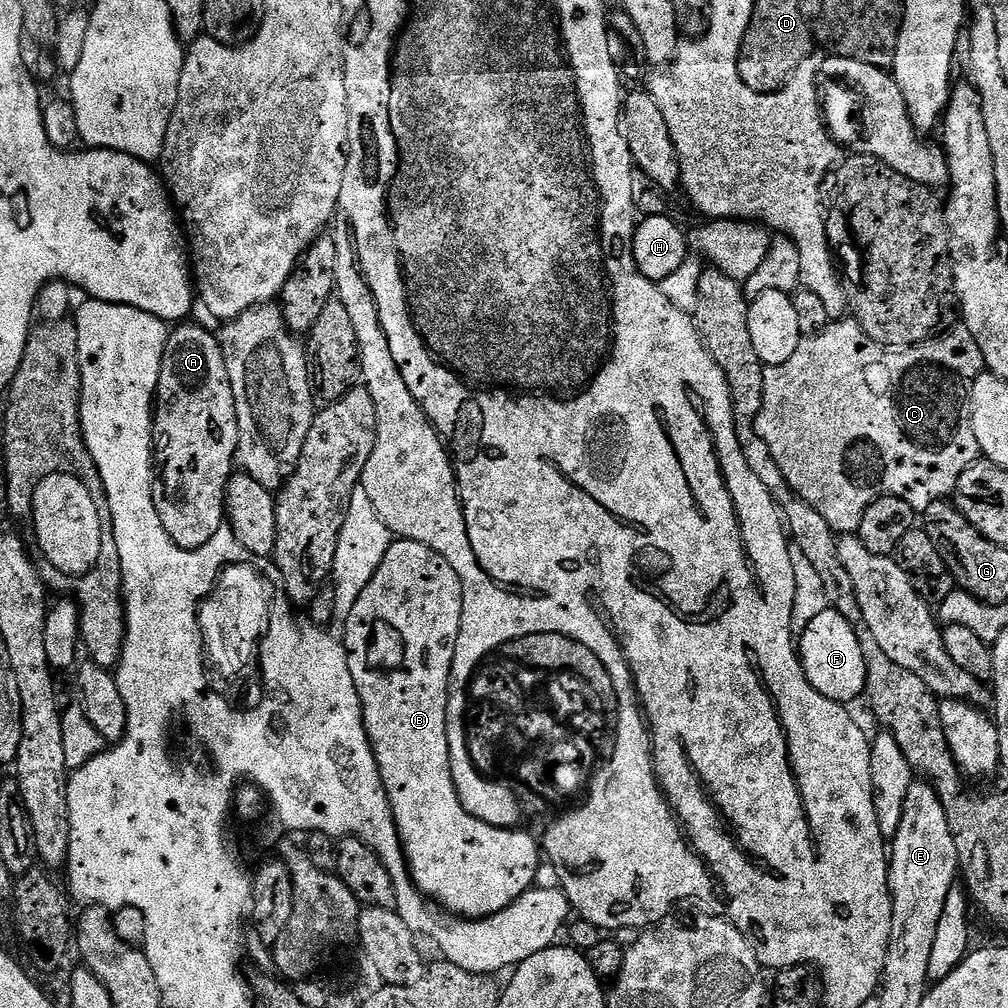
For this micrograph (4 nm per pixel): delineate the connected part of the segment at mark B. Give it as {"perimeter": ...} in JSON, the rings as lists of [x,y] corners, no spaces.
{"perimeter":[[[393,539],[390,550],[386,550],[386,558],[382,558],[382,566],[370,578],[366,590],[356,596],[354,606],[348,613],[342,631],[344,649],[348,652],[350,674],[354,678],[354,686],[358,690],[360,707],[364,710],[364,725],[368,731],[368,741],[372,744],[372,753],[378,762],[380,777],[388,795],[388,801],[394,814],[396,829],[400,835],[400,845],[404,848],[404,857],[408,859],[408,871],[412,873],[412,881],[429,900],[440,905],[445,912],[467,918],[481,920],[484,916],[493,916],[498,910],[510,906],[523,892],[535,885],[535,872],[542,863],[542,848],[532,836],[521,830],[490,826],[478,818],[474,818],[462,806],[458,798],[458,790],[454,786],[454,778],[450,770],[450,746],[446,734],[446,706],[448,705],[448,683],[450,682],[451,663],[454,657],[455,642],[458,639],[459,627],[462,626],[462,582],[458,582],[458,574],[454,574],[454,566],[446,562],[430,546],[422,546],[422,542]]]}

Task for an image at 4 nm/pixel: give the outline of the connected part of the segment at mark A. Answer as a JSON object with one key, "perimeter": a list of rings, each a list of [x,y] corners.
{"perimeter":[[[184,322],[173,327],[168,333],[168,341],[164,347],[164,357],[160,360],[160,377],[154,397],[154,479],[152,482],[152,504],[158,510],[158,518],[162,518],[162,526],[166,534],[180,548],[201,548],[218,534],[220,528],[225,527],[225,488],[228,480],[234,473],[234,461],[237,459],[236,447],[238,446],[238,418],[236,417],[236,403],[234,390],[230,386],[230,374],[226,374],[226,362],[220,349],[219,339],[212,336],[200,324]]]}

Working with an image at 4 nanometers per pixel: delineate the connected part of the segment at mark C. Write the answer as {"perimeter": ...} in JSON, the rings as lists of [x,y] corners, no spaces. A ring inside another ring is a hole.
{"perimeter":[[[845,318],[829,323],[824,331],[817,336],[801,339],[798,350],[794,350],[791,358],[786,362],[765,367],[764,393],[762,394],[762,410],[756,419],[756,429],[761,438],[770,446],[770,454],[774,462],[778,462],[778,470],[782,470],[782,478],[794,490],[796,496],[803,498],[837,534],[856,534],[860,531],[862,514],[866,514],[868,507],[878,498],[893,496],[902,498],[917,513],[927,513],[928,507],[934,503],[951,497],[956,490],[958,478],[977,460],[981,459],[978,438],[974,438],[974,426],[972,415],[968,409],[970,390],[974,382],[985,371],[982,350],[978,350],[978,342],[970,334],[970,330],[963,326],[953,327],[951,330],[931,339],[926,344],[917,344],[910,348],[886,348],[882,344],[876,344],[865,334],[860,325],[851,318]]]}

